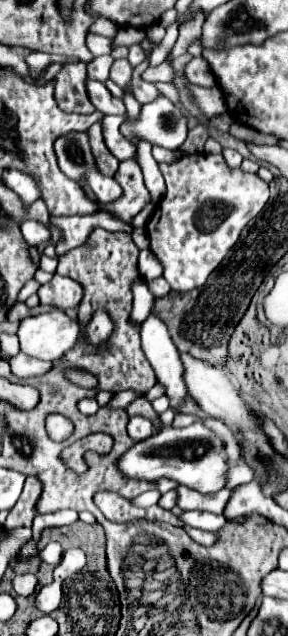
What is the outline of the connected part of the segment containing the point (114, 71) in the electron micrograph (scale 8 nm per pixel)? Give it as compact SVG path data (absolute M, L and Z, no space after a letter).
M115 61L110 68L109 78L121 88L124 88L131 80L132 67L128 63Z

